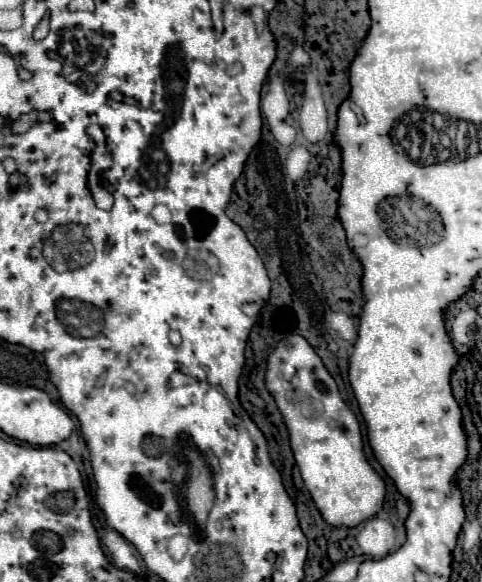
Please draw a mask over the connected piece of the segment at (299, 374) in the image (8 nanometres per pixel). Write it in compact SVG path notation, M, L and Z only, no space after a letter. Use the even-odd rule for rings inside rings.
M287 335L269 355L267 389L283 413L297 467L323 519L333 527L351 529L377 515L385 501L385 481L365 459L353 411L343 403L333 377L303 337Z

